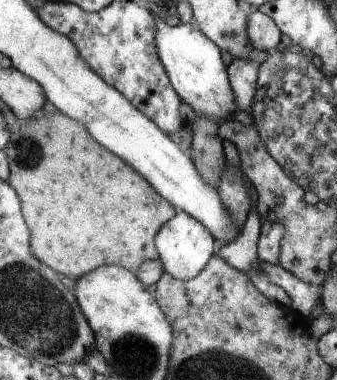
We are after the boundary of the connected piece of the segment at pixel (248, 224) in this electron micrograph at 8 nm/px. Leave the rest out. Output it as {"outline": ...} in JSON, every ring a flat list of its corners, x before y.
{"outline":[[248,182,247,184,250,187,251,198,253,199,250,213,248,213,247,219,243,223,240,235,230,243,217,248,215,257,227,260,232,267,238,268,241,272,247,274,252,283,269,300,275,300,276,303,283,304,284,307,292,308,290,295,281,287,270,283,266,273,260,267,256,250,263,219,257,211,257,192,255,187,252,183]]}

